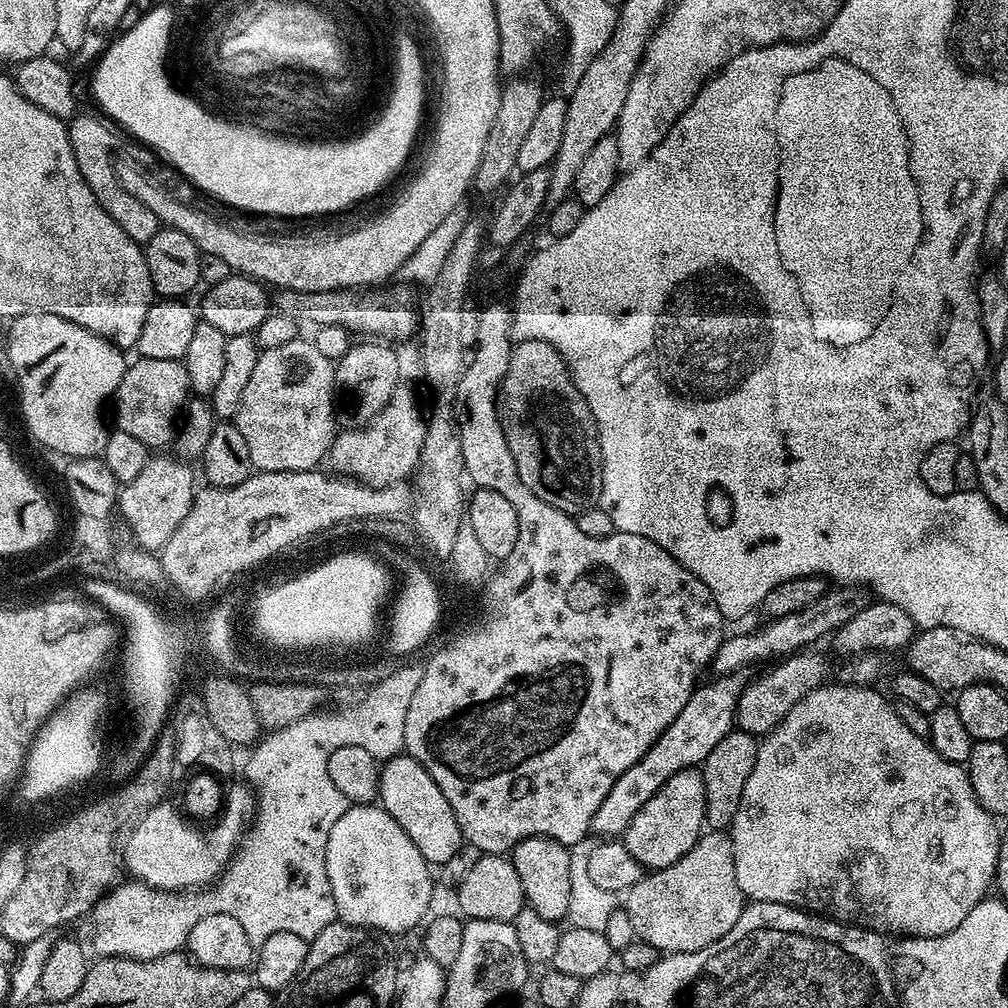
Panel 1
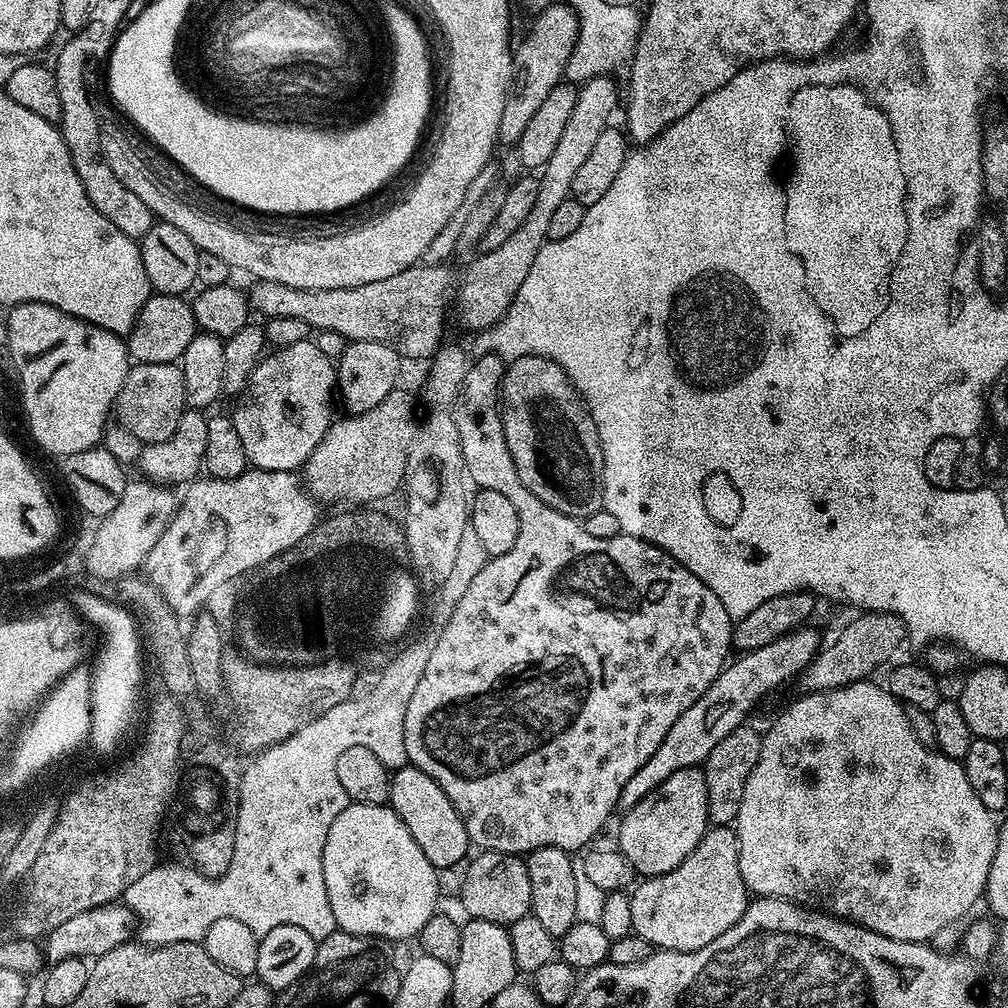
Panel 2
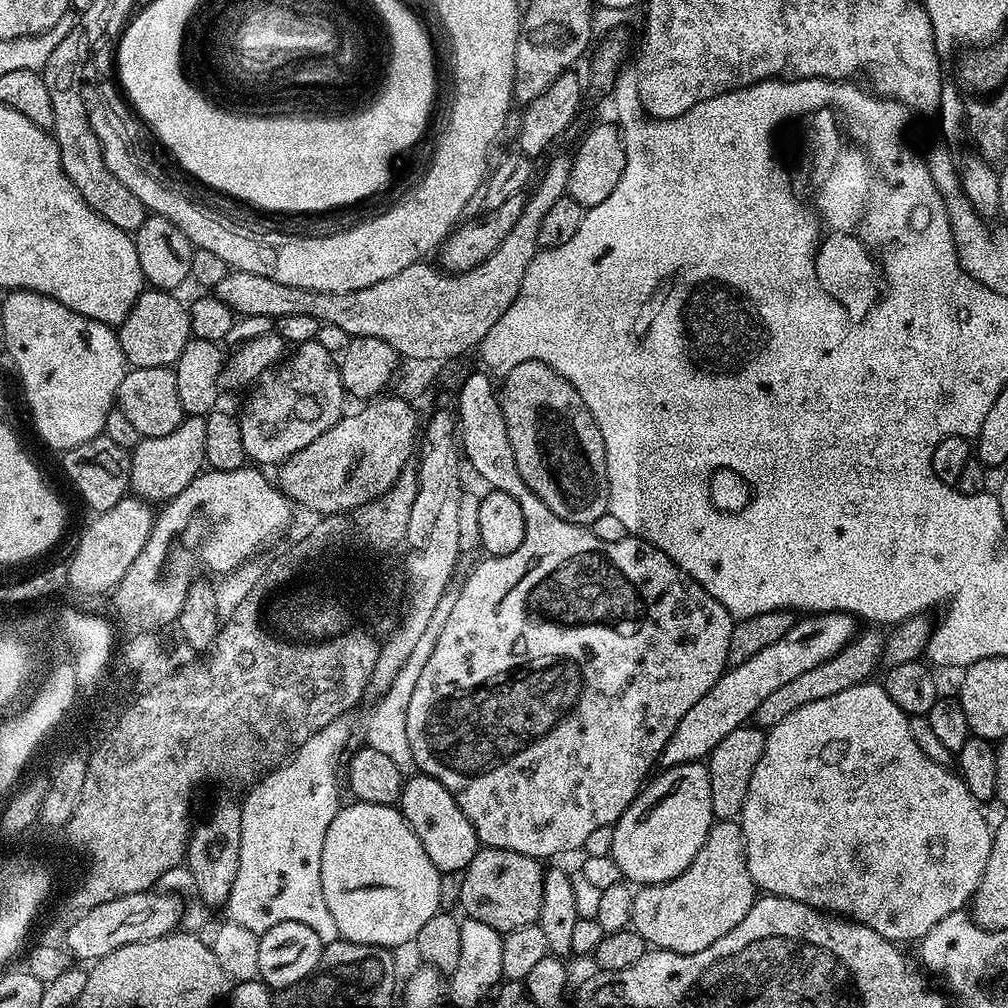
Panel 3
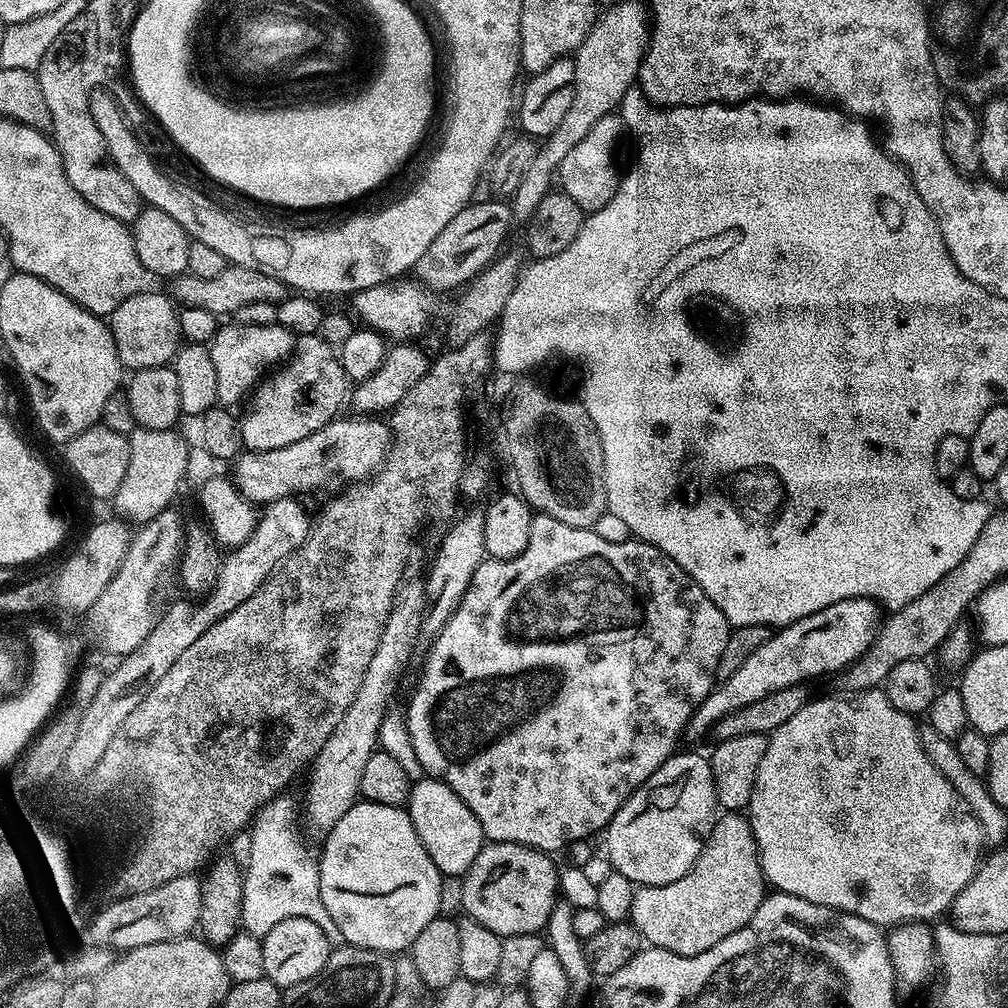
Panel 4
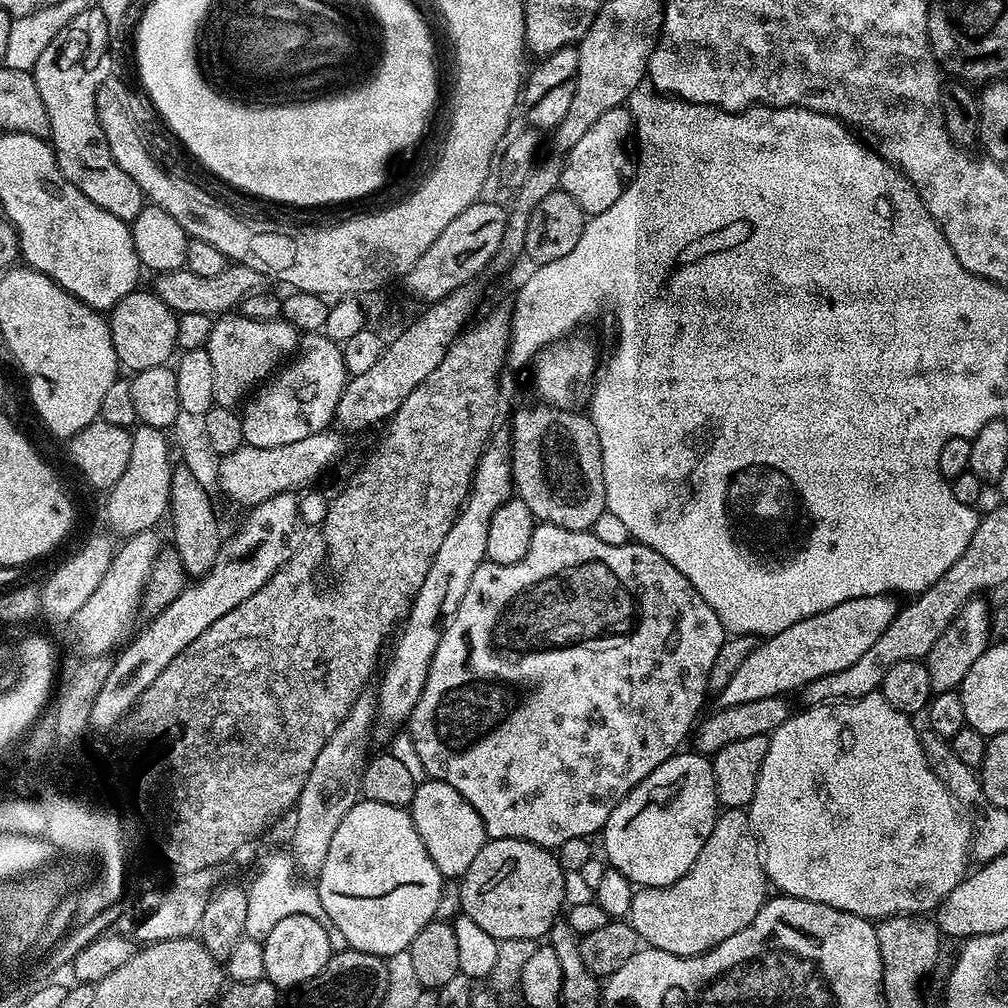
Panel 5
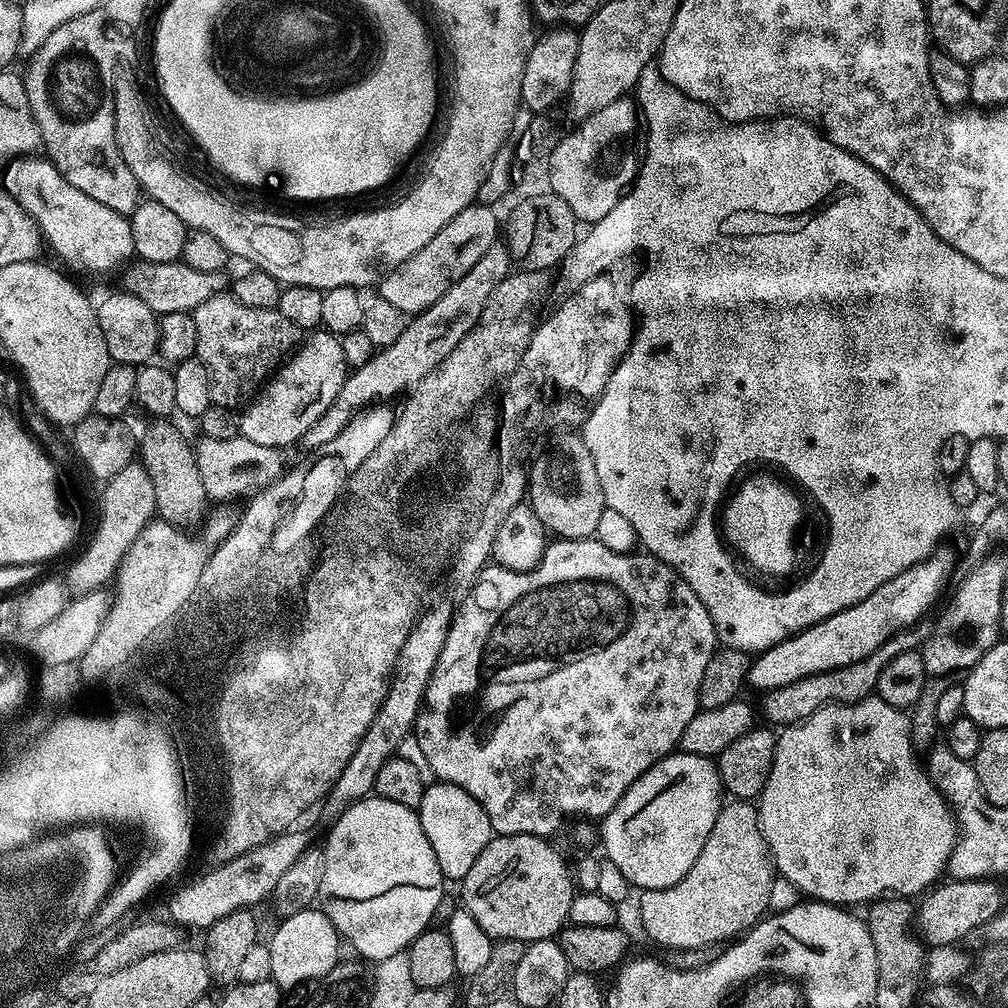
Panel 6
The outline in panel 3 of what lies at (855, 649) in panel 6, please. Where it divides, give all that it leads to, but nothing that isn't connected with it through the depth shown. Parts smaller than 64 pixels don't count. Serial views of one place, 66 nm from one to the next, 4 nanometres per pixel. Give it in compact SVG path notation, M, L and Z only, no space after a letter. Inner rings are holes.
M817 612L797 619L792 629L782 635L778 642L759 650L758 654L746 659L741 665L729 667L720 675L718 682L690 706L690 711L682 714L678 726L674 726L674 734L670 734L670 742L660 751L659 763L664 768L673 768L679 764L689 764L695 760L703 761L730 734L730 730L747 725L762 706L769 694L774 694L778 686L786 686L786 682L794 682L798 674L806 674L806 670L814 670L814 666L822 666L838 650L847 646L849 640L857 635L857 617L846 612Z

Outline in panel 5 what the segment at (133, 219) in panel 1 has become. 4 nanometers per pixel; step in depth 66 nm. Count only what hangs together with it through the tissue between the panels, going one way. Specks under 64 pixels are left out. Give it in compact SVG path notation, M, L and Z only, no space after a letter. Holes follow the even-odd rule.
M60 32L42 51L31 70L38 94L42 94L42 106L46 106L46 114L50 114L52 151L64 177L78 186L90 202L102 206L102 210L110 210L114 218L130 222L138 218L146 206L144 191L126 170L122 170L122 166L118 166L118 162L114 162L106 134L102 134L96 112L92 112L92 88L96 88L100 76L80 76L76 68L84 68L84 64L80 64L80 56L64 56L64 36Z

